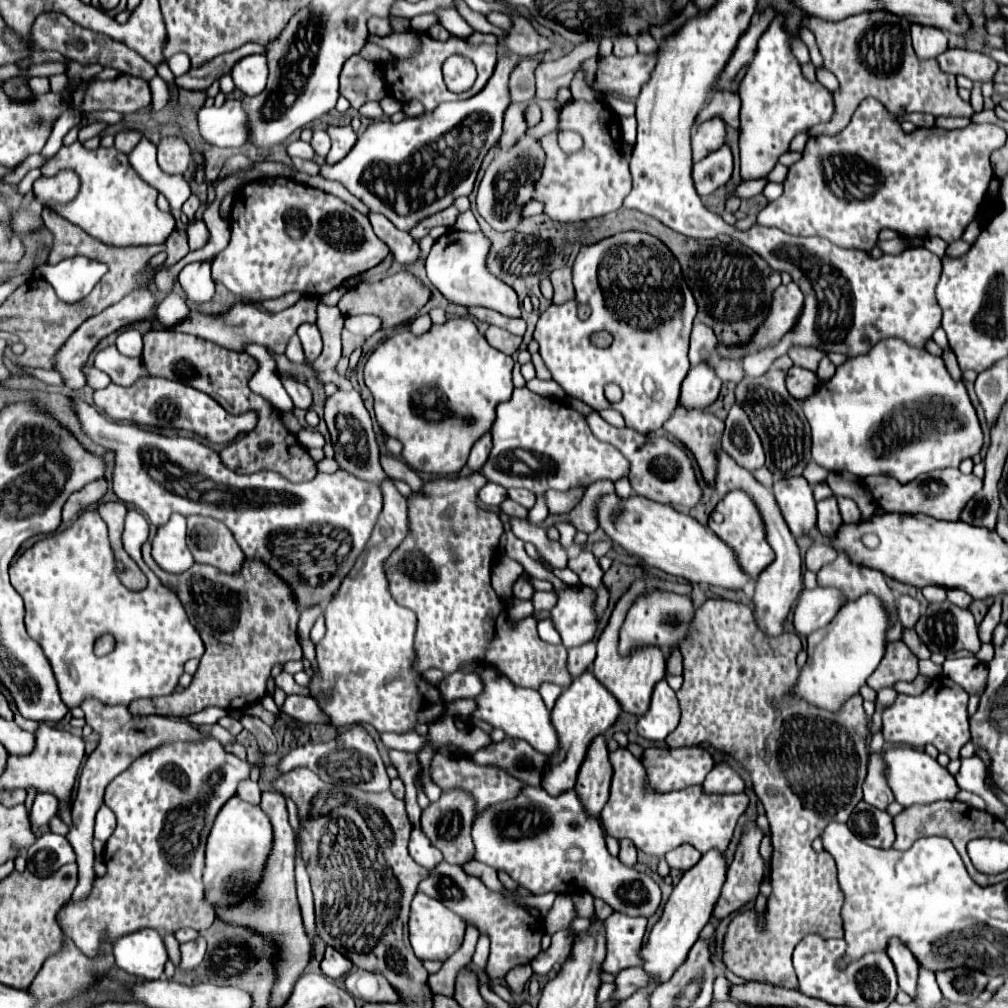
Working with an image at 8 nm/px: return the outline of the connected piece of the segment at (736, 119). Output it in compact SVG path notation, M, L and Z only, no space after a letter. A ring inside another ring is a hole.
M726 90L726 94L718 94L718 98L714 98L714 102L706 104L696 118L696 124L710 120L714 114L722 114L722 118L726 118L726 124L740 130L740 98L736 92Z

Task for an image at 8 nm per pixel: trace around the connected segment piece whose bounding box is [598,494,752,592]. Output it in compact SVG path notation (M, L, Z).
M608 494L600 502L598 518L606 534L624 550L640 556L648 566L680 576L690 584L720 586L736 592L742 590L744 584L752 582L752 578L742 570L736 552L722 538L714 536L712 530L702 526L696 518L682 514L668 504L646 500L642 496L632 496L620 502L616 494Z

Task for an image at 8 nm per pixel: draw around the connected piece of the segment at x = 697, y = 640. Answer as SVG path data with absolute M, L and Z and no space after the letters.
M706 600L694 614L690 630L686 634L686 638L678 644L680 652L684 656L684 684L682 688L676 692L678 702L680 702L680 724L676 726L676 730L666 738L666 744L670 748L680 748L680 746L700 746L700 744L710 744L712 748L734 756L734 760L750 774L752 780L752 788L756 792L756 796L760 798L760 802L764 804L768 822L770 822L770 832L772 832L772 846L774 846L774 854L772 854L772 862L770 862L770 882L772 882L772 894L766 902L766 930L762 932L756 926L756 912L754 910L746 910L734 916L734 920L728 926L726 938L724 938L724 966L734 972L736 976L742 976L746 980L758 980L758 982L772 982L784 988L798 988L796 976L794 976L794 968L792 968L792 952L796 948L796 944L806 936L806 934L820 934L822 938L844 938L844 926L842 926L842 904L844 904L844 894L840 890L840 884L836 880L836 864L834 858L830 858L830 854L816 854L812 850L812 840L816 836L822 834L822 830L826 828L828 822L836 820L836 822L846 822L848 816L852 814L854 806L862 800L862 784L866 778L866 764L868 764L868 756L866 756L866 746L864 746L864 738L866 738L866 714L862 708L862 696L854 694L850 696L840 710L836 712L828 712L822 710L818 706L812 706L808 702L802 700L788 700L788 696L792 696L794 686L798 682L800 676L800 668L796 664L796 656L802 650L802 642L794 632L784 632L778 638L762 638L762 634L758 634L758 628L754 626L754 616L752 616L752 608L738 604L738 602L730 602L730 600Z

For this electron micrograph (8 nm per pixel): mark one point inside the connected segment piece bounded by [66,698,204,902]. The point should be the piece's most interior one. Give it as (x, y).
(124, 736)

